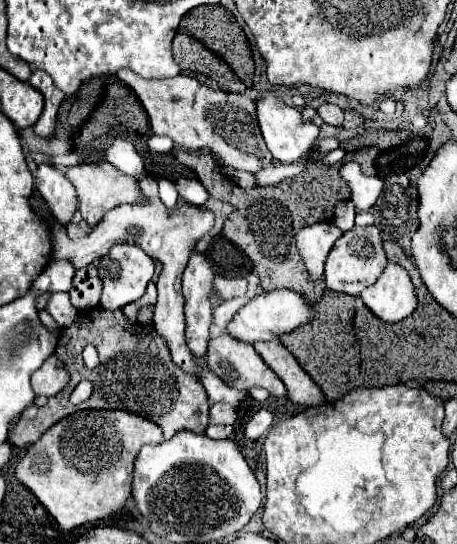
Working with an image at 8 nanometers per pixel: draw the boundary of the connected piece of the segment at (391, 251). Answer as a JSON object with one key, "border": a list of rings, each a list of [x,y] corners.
{"border":[[[384,242],[384,252],[386,252],[388,260],[398,262],[400,266],[404,266],[404,268],[408,270],[408,274],[412,274],[412,282],[414,282],[414,284],[422,282],[422,278],[420,278],[420,274],[418,274],[418,268],[416,268],[414,260],[408,258],[408,256],[404,254],[404,250],[402,250],[396,242]]]}

